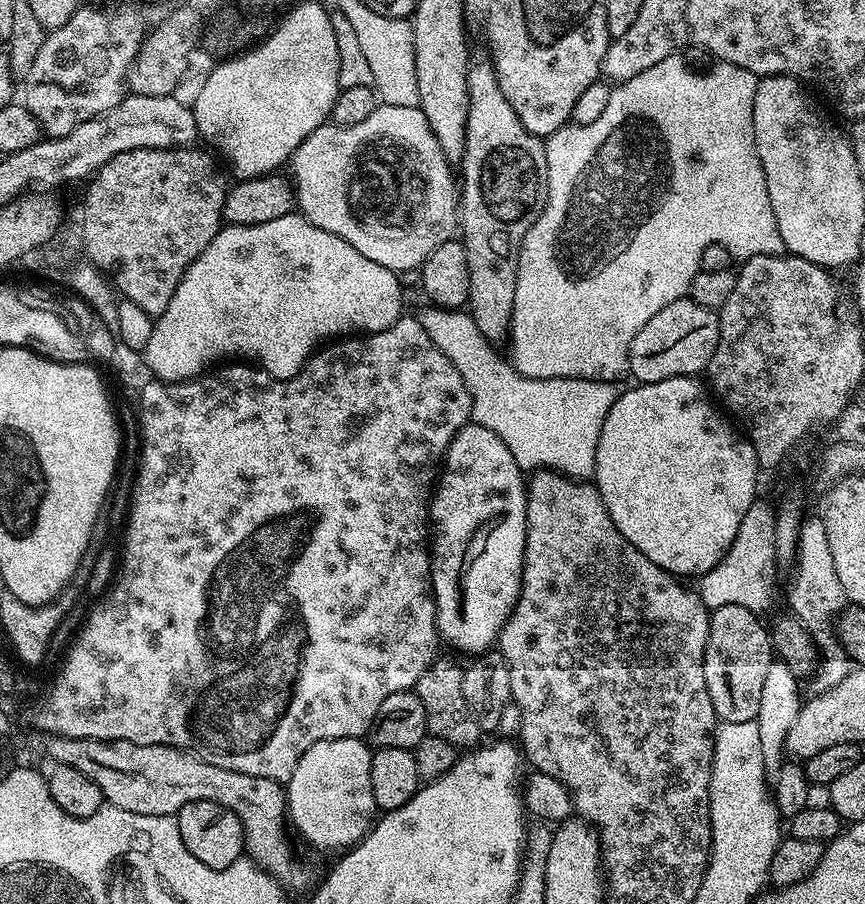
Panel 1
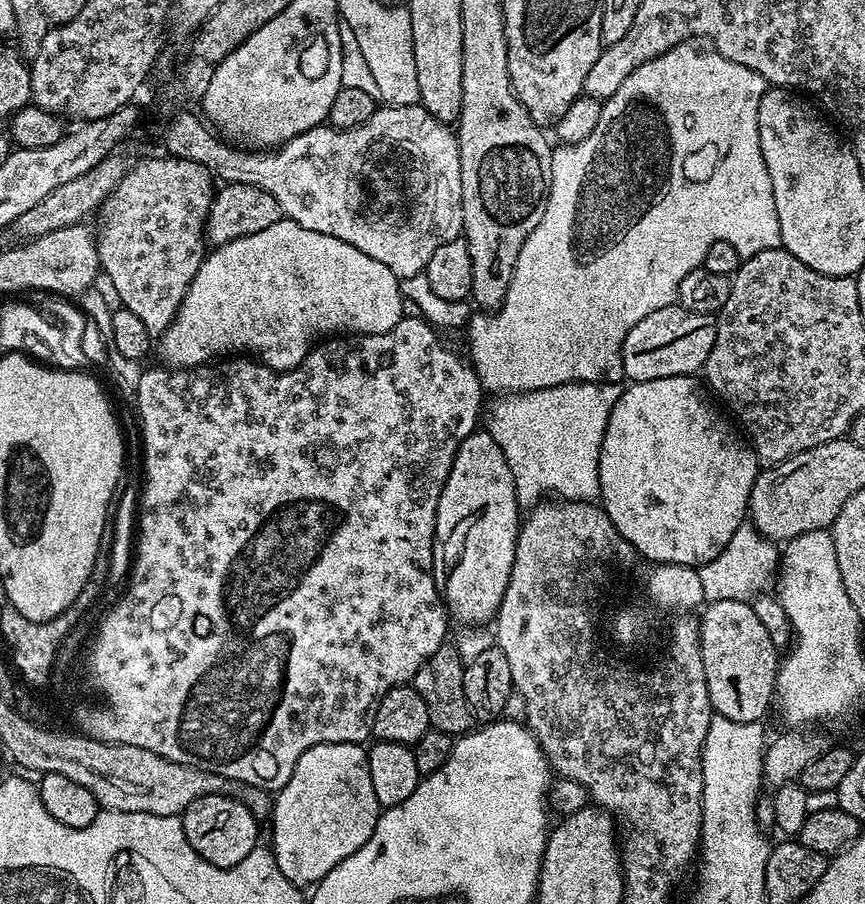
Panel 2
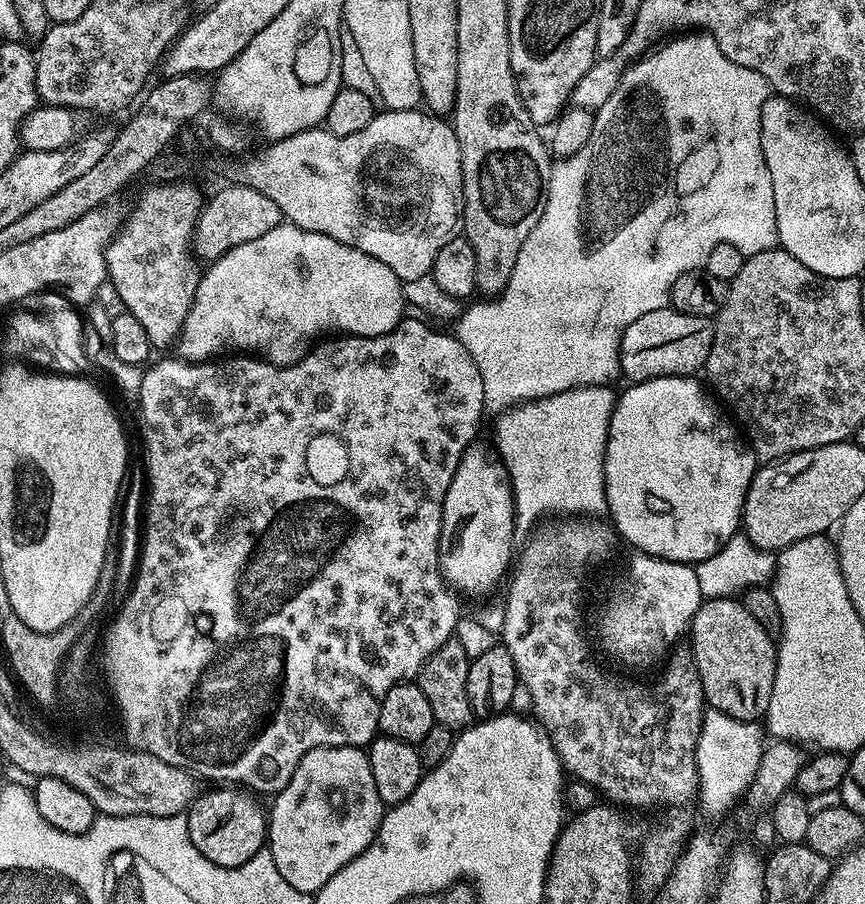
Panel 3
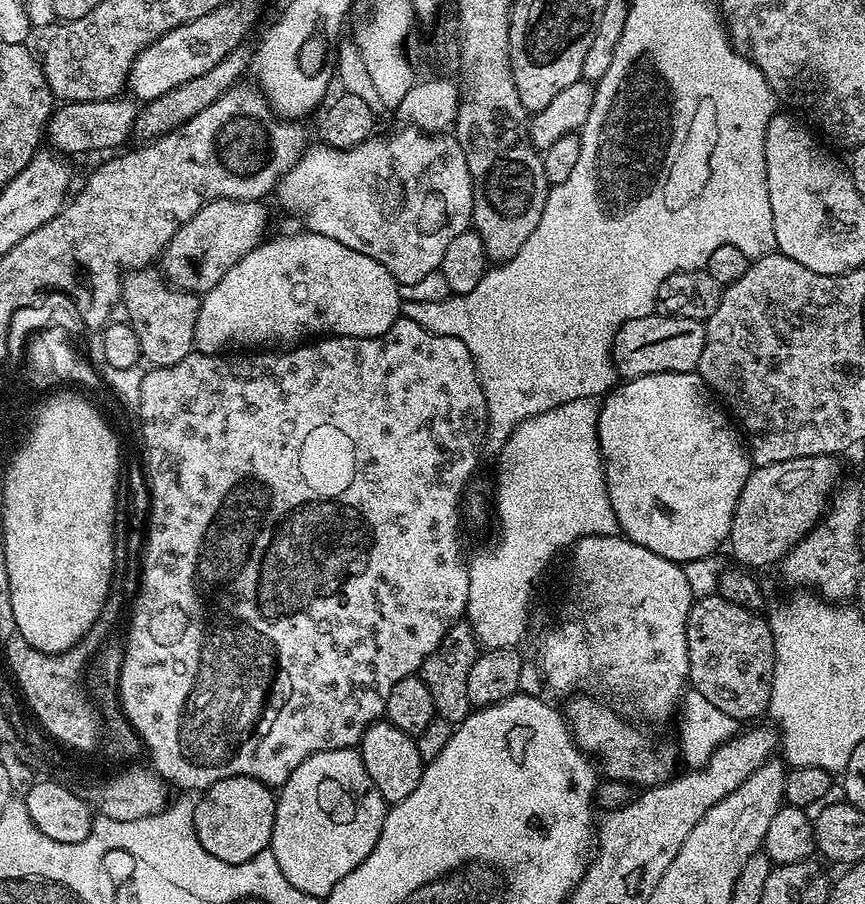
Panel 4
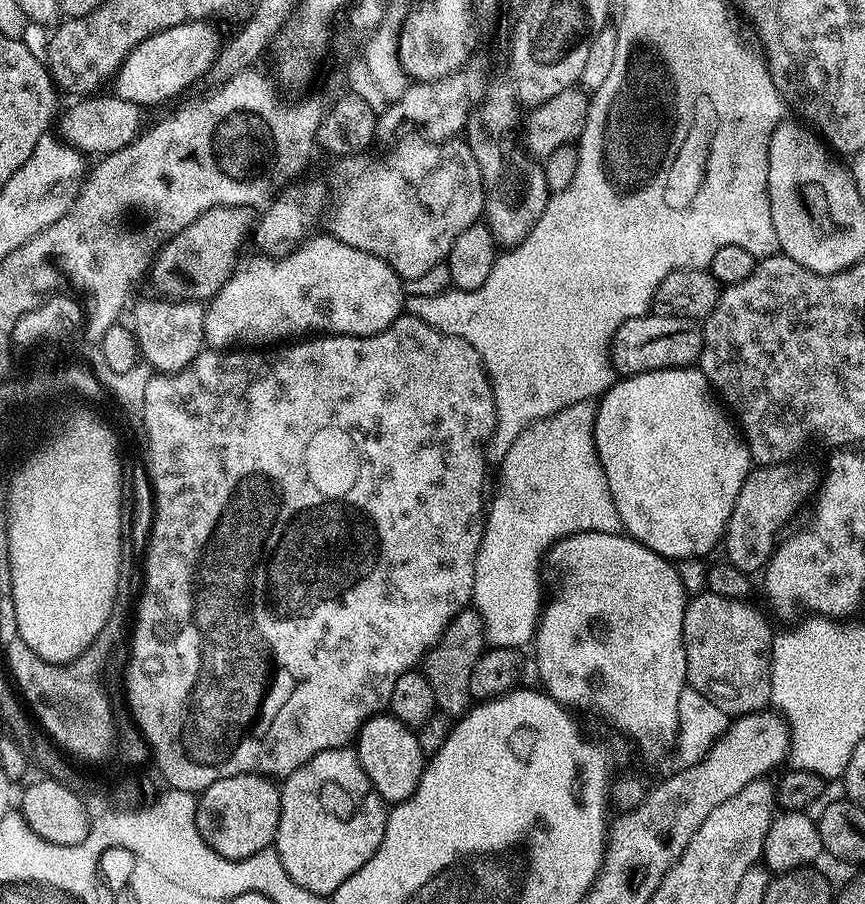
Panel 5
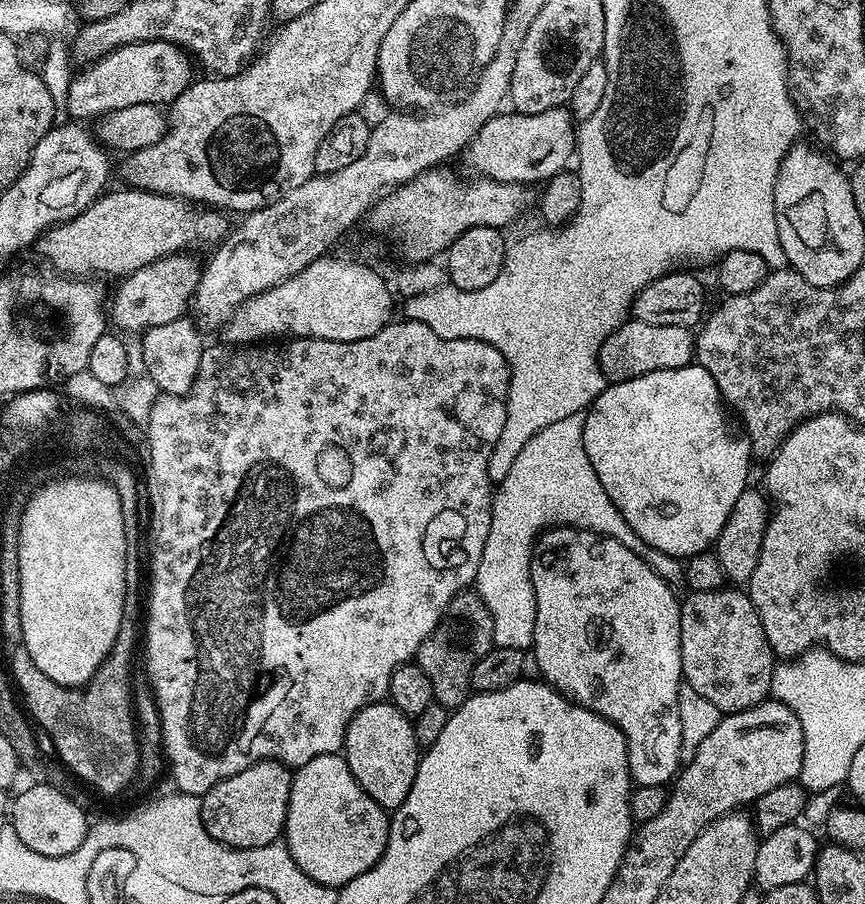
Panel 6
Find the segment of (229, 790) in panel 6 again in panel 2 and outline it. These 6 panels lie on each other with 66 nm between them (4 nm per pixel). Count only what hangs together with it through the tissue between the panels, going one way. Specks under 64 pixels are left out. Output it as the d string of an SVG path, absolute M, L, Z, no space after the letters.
M229 794L215 796L200 796L190 806L186 806L182 813L186 842L206 862L219 868L233 868L258 846L256 840L260 836L258 817L245 806L243 799L236 800Z

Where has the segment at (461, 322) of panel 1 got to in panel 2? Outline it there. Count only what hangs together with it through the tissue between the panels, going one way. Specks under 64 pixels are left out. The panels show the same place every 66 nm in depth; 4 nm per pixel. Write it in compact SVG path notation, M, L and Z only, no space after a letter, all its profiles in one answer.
M601 382L599 384L563 384L562 386L550 386L542 390L534 390L533 392L514 392L505 395L492 408L492 413L488 416L488 424L486 431L492 435L494 442L498 442L498 446L502 450L502 454L506 454L506 466L510 466L510 474L514 478L514 486L516 487L516 501L519 502L521 509L528 510L533 506L541 503L545 498L559 498L561 501L579 500L581 502L592 502L599 497L600 494L600 451L602 450L602 442L606 434L606 426L610 414L614 410L614 406L618 402L622 388L616 382Z

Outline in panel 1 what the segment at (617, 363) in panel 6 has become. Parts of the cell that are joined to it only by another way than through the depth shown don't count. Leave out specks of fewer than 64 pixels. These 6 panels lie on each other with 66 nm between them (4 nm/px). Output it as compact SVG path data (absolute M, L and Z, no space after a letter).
M690 298L670 302L670 306L662 306L662 310L634 334L634 342L630 342L628 372L633 381L642 384L679 376L699 377L718 346L719 333L720 317L713 309L698 306L698 302Z

